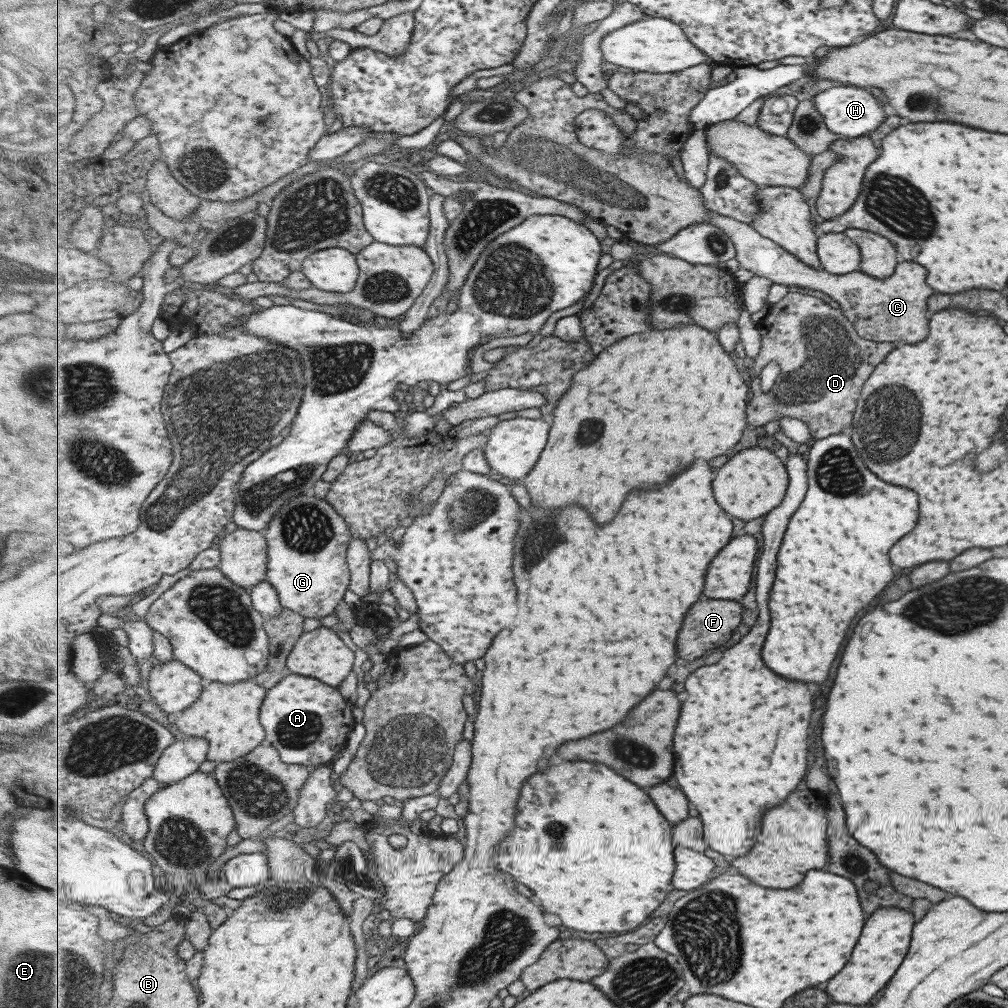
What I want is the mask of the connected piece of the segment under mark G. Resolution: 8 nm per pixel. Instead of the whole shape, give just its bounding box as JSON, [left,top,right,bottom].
[262,494,353,618]

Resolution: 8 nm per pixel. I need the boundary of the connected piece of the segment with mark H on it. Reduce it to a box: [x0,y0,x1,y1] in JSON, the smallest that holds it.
[813,85,889,137]

